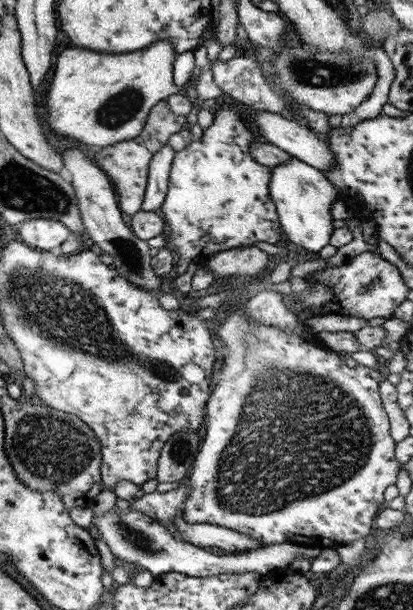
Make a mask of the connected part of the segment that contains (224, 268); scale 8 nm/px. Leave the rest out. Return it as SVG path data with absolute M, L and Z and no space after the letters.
M255 246L230 248L214 253L203 264L214 274L214 278L224 276L259 276L270 264L270 255Z

